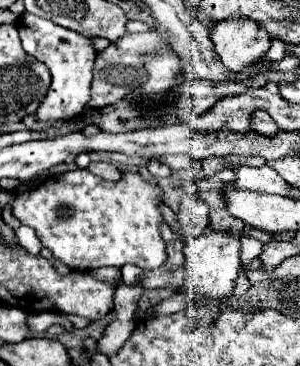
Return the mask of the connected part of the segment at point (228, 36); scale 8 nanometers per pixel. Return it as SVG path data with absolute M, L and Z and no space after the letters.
M231 17L213 25L211 41L213 41L215 53L219 55L219 61L231 71L245 71L249 65L255 65L271 45L269 35L255 21L249 21L245 17Z

